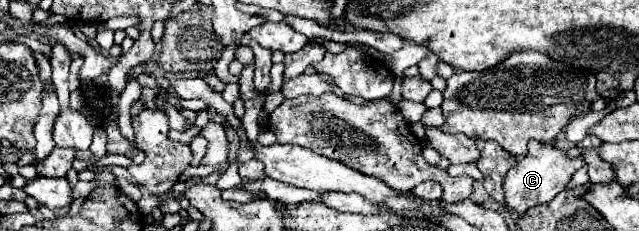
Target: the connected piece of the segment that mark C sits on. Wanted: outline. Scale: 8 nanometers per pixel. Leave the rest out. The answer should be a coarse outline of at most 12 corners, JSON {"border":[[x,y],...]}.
{"border":[[530,141],[506,173],[506,205],[522,215],[566,189],[584,157]]}

